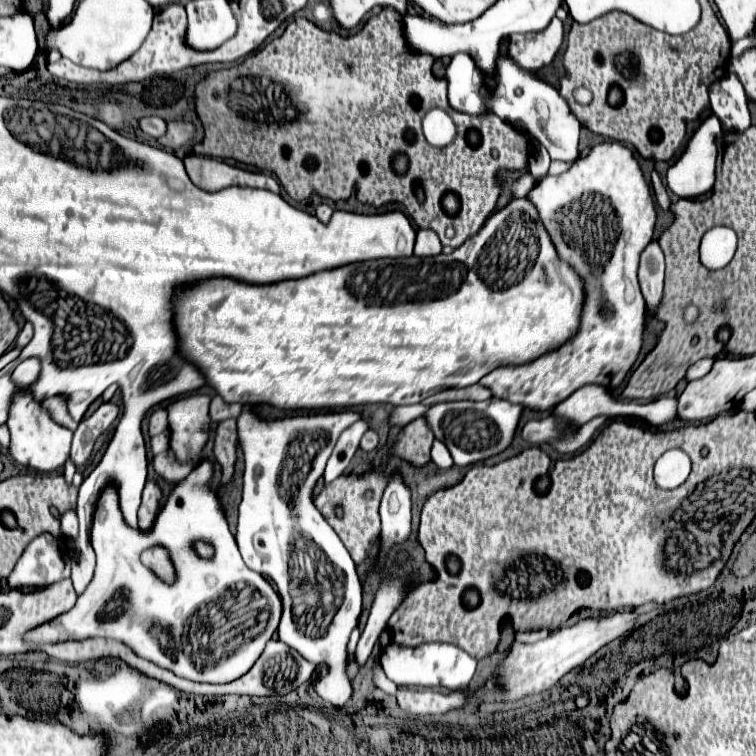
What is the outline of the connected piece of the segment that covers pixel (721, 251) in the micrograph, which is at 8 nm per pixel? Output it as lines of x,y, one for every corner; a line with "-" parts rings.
717,228
705,232
701,240
701,262
707,270
727,266
737,248
737,236
731,228

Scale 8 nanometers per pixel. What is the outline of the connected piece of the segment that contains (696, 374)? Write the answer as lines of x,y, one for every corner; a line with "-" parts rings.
703,358
703,360
699,360
699,362
695,362
693,366
689,366
689,370
687,370
687,380
697,380
697,378
703,378
709,370
711,370
711,366
713,366
713,362
715,362
715,358

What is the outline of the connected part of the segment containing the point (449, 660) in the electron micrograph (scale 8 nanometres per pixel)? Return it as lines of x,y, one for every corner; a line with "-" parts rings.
445,642
421,644
417,648
391,644
391,646
385,647
380,662
387,678
393,680
397,686
427,686
427,688
443,686
449,690
467,686
475,674
475,666
477,666
475,658
471,658
461,648
457,648
453,644
445,644

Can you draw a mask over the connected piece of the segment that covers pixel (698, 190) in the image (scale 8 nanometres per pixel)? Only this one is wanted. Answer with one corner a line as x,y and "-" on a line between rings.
709,114
699,124
699,128
693,132
693,136
689,138
683,154
667,170
667,178
665,178
667,182
665,184
671,192
675,192
681,198
693,198
693,196
699,196
699,194
705,194
711,190
711,186
715,182
715,158
717,158
715,138
717,138
717,134
721,134
721,124
719,124
715,114

